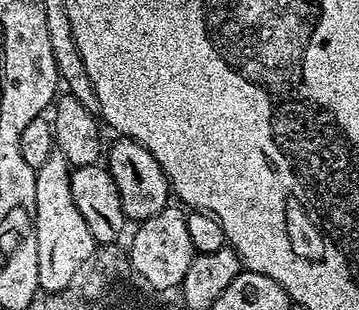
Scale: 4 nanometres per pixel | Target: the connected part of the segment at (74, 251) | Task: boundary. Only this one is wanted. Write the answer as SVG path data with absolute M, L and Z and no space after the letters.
M53 153L46 157L46 165L36 168L36 236L38 237L38 281L40 291L48 293L67 292L76 282L76 275L81 267L93 258L97 249L96 238L86 229L86 221L82 213L78 213L78 205L74 205L74 197L70 193L70 181L73 168L69 167L66 157Z

